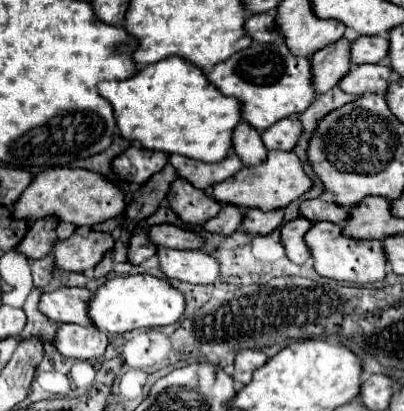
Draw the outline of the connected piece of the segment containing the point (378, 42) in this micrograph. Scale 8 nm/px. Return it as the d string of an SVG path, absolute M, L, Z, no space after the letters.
M357 37L351 41L351 59L363 59L363 63L381 63L387 57L387 37Z

